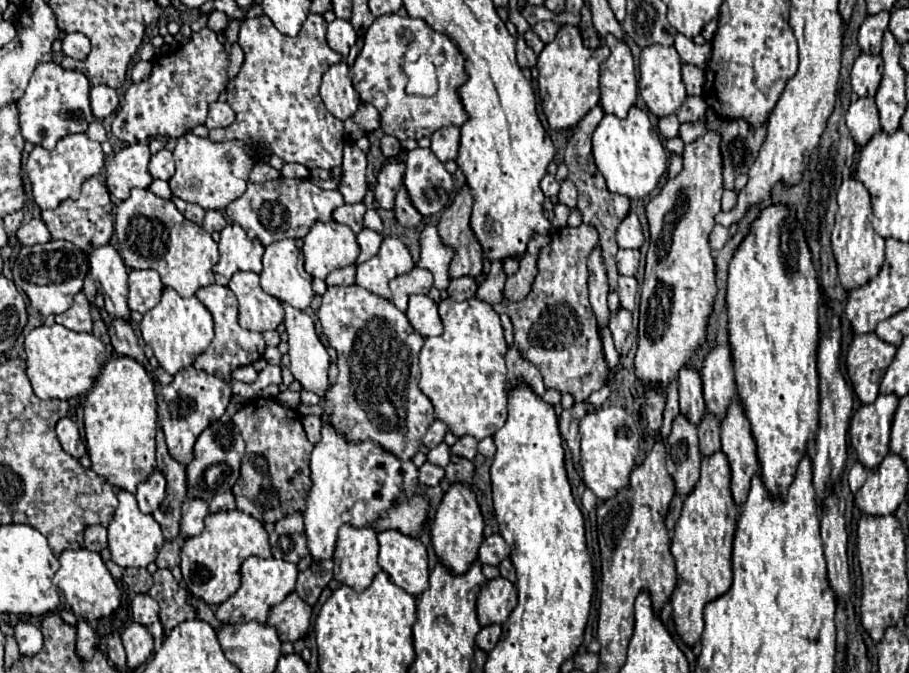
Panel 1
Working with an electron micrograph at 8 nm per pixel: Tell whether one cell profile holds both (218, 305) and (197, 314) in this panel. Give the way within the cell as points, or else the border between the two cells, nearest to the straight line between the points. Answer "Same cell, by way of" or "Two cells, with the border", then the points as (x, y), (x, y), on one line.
Two cells, with the border (192, 366), (195, 359), (203, 351), (207, 350), (214, 337), (213, 316), (209, 313), (207, 307), (195, 296)

